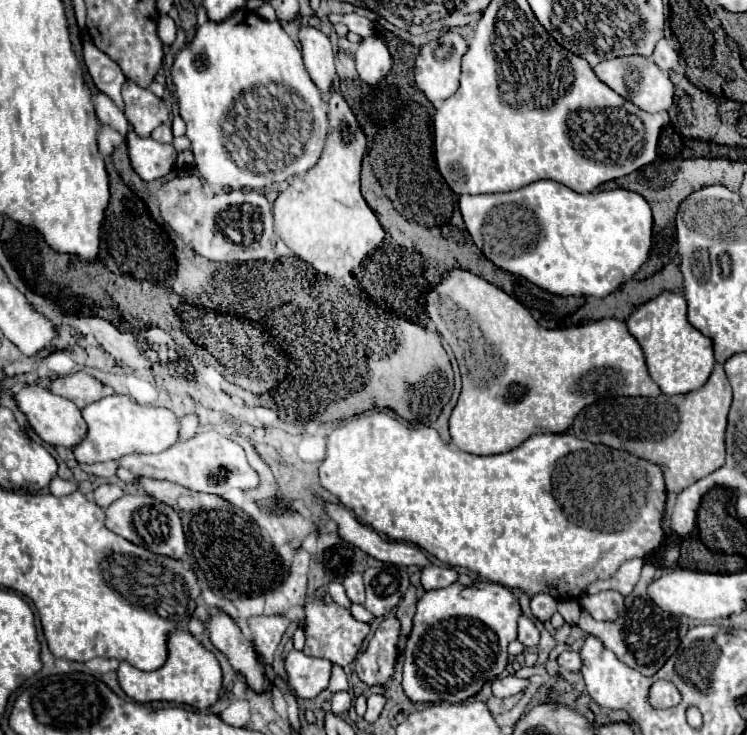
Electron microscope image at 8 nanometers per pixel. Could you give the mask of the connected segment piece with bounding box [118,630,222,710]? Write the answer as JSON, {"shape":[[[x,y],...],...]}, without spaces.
{"shape":[[[174,630],[168,636],[168,658],[162,668],[154,672],[142,672],[128,662],[120,662],[118,680],[122,690],[136,702],[166,700],[176,704],[188,704],[198,710],[208,710],[218,700],[218,692],[222,688],[222,670],[216,656],[206,650],[190,632]]]}

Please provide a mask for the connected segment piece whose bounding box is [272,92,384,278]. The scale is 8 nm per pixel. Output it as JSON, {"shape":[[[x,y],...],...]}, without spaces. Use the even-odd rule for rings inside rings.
{"shape":[[[332,92],[328,102],[328,120],[330,120],[328,138],[318,164],[308,174],[296,178],[286,190],[280,192],[272,212],[274,212],[276,234],[294,254],[298,254],[302,260],[306,260],[318,272],[330,278],[344,278],[352,274],[364,262],[364,258],[370,256],[384,242],[384,228],[380,226],[376,214],[368,208],[360,192],[360,166],[362,166],[362,156],[366,152],[366,134],[362,132],[346,100],[336,92]]]}

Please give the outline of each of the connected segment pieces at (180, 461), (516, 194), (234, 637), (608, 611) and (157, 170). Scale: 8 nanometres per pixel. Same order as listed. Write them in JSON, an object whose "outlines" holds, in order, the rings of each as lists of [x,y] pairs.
{"outlines":[[[[204,432],[196,434],[190,440],[182,440],[160,454],[130,454],[118,460],[122,468],[128,468],[136,476],[154,478],[154,480],[170,480],[184,488],[196,492],[210,492],[210,494],[224,494],[232,488],[248,490],[258,486],[258,474],[248,466],[246,454],[242,446],[230,438],[224,438],[218,432]]],[[[538,180],[506,194],[460,196],[460,210],[474,244],[498,268],[522,276],[538,288],[558,296],[604,298],[628,282],[652,248],[652,210],[648,202],[630,190],[578,194],[554,180]]],[[[210,608],[206,628],[210,632],[210,642],[228,656],[232,668],[246,678],[246,684],[256,692],[266,690],[268,684],[262,674],[262,666],[258,662],[256,650],[246,640],[238,624],[220,608]]],[[[602,592],[580,598],[580,606],[586,608],[596,620],[616,620],[624,608],[624,598],[618,592]]],[[[134,130],[128,132],[126,140],[132,168],[144,182],[160,180],[174,168],[176,150],[172,144],[162,144],[154,138],[140,138]]]]}

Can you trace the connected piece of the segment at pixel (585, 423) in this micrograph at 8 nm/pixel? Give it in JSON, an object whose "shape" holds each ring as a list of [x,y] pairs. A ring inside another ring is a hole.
{"shape":[[[716,364],[708,382],[700,390],[688,394],[598,400],[576,416],[572,432],[580,440],[626,450],[638,458],[658,464],[664,472],[666,488],[678,494],[724,464],[724,432],[730,402],[730,382],[722,364]]]}

